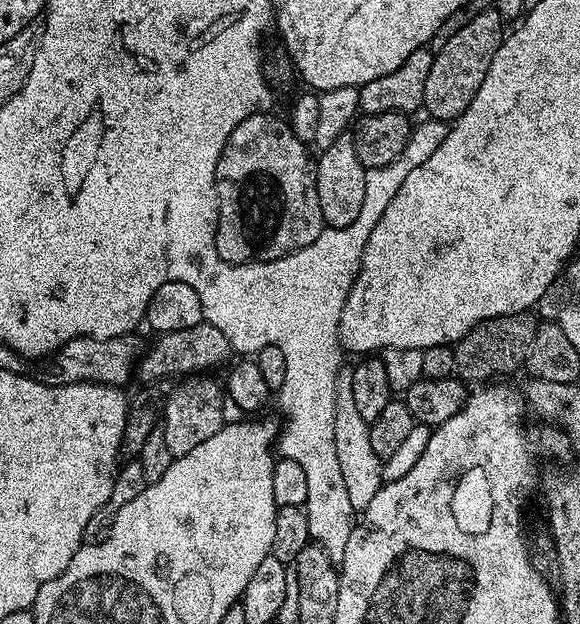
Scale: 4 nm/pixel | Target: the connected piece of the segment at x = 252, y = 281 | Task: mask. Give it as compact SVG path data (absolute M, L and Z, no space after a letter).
M428 117L426 121L420 126L418 123L412 129L411 138L405 144L401 156L393 160L393 164L367 171L365 204L361 204L361 216L357 216L353 224L345 228L325 228L313 244L272 262L246 262L236 266L232 262L223 262L223 274L231 274L231 282L223 282L223 290L215 290L215 306L203 306L203 321L225 332L231 342L232 351L239 353L240 350L243 353L240 355L247 356L266 346L281 348L285 356L285 384L277 391L277 402L279 398L280 408L287 413L287 427L284 430L282 427L278 435L277 450L282 457L297 460L297 464L301 464L301 469L305 471L309 483L309 496L305 507L309 532L311 538L322 546L336 564L343 561L345 544L349 544L351 530L357 521L357 511L349 502L348 489L345 488L344 477L341 476L337 447L334 444L335 389L340 367L345 362L344 351L339 345L341 312L359 271L365 244L369 244L369 232L373 232L377 220L381 220L381 212L389 208L389 200L397 196L397 188L405 184L405 176L409 176L409 172L413 172L417 164L425 164L425 160L429 160L429 156L433 156L433 152L441 148L441 140L445 140L448 123L433 117Z

